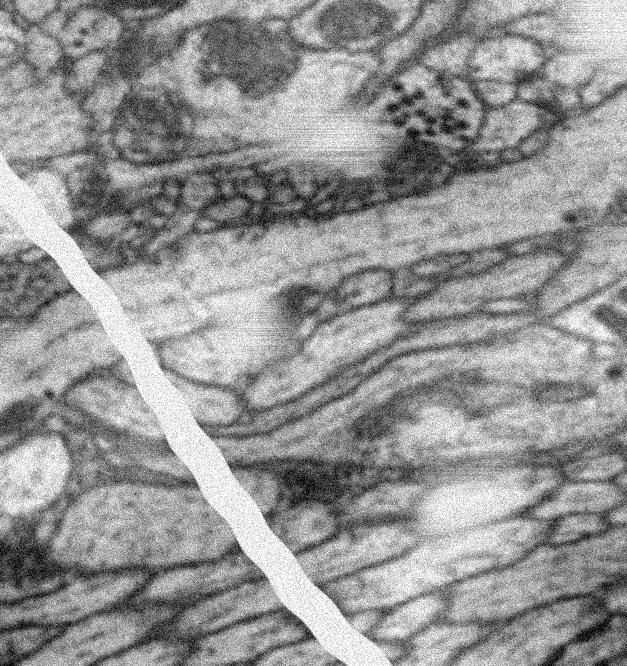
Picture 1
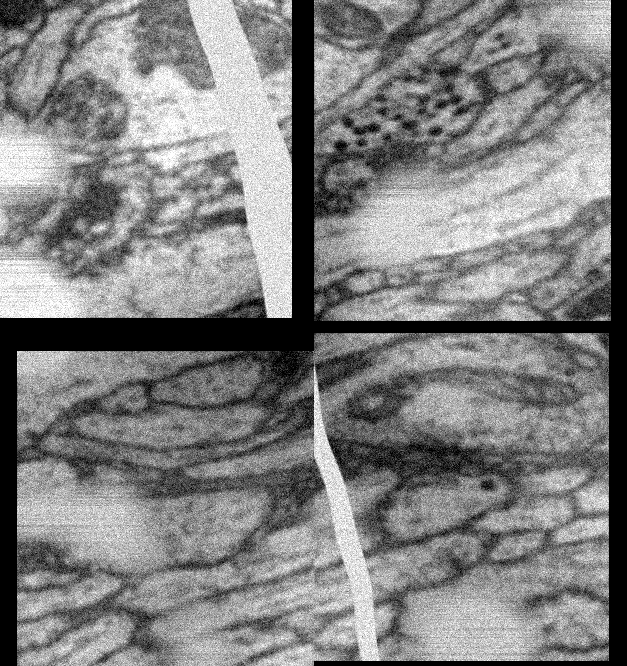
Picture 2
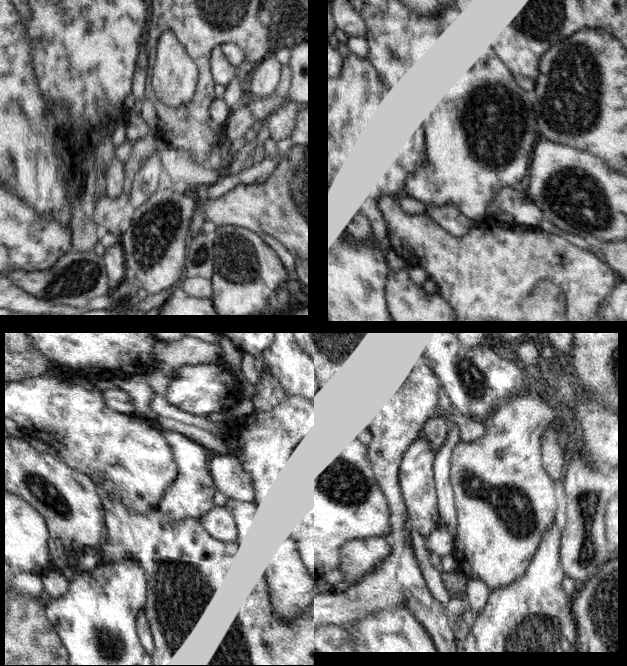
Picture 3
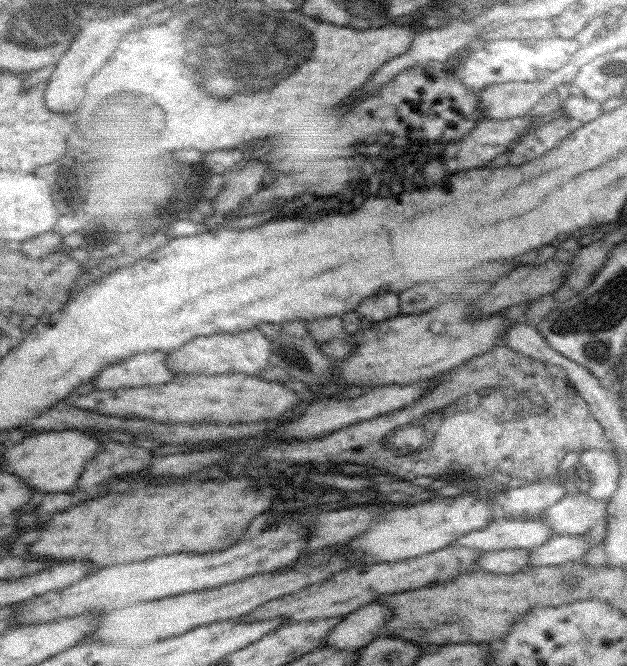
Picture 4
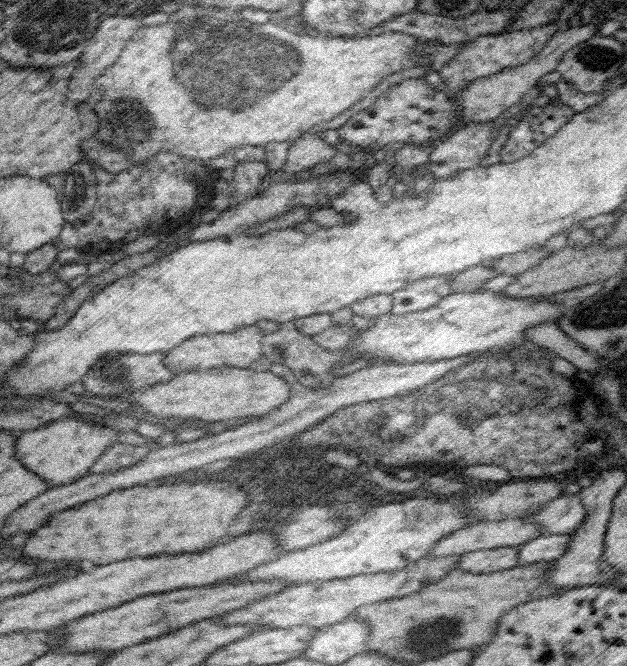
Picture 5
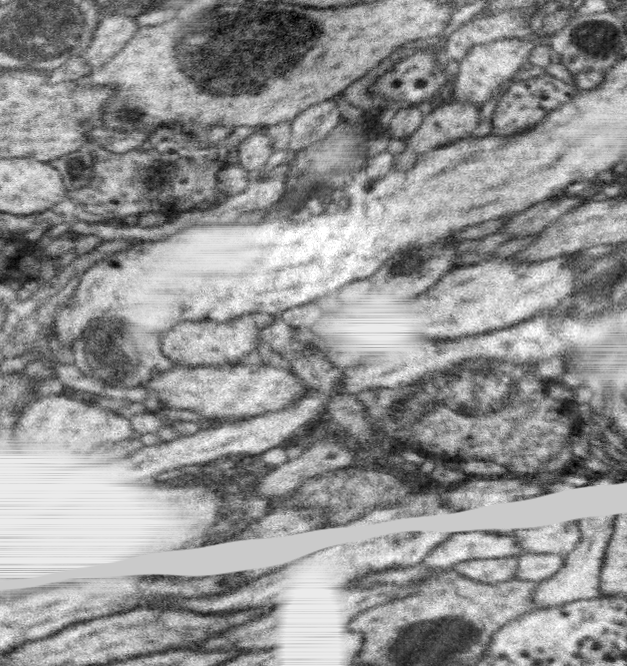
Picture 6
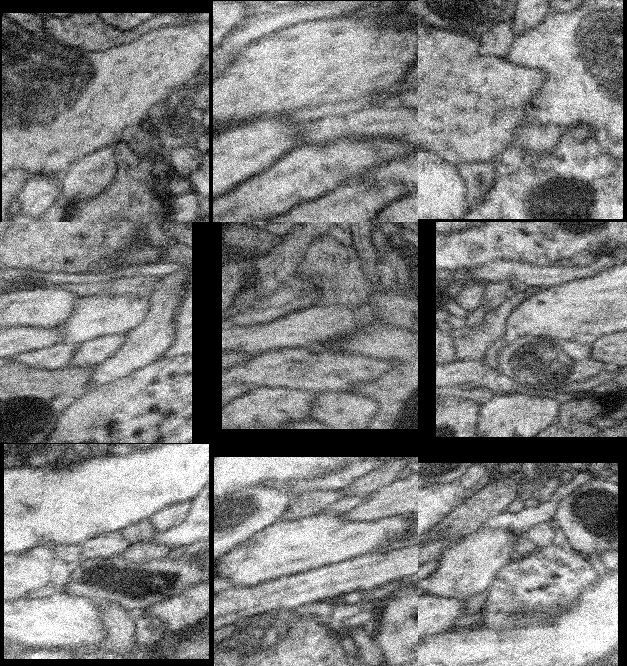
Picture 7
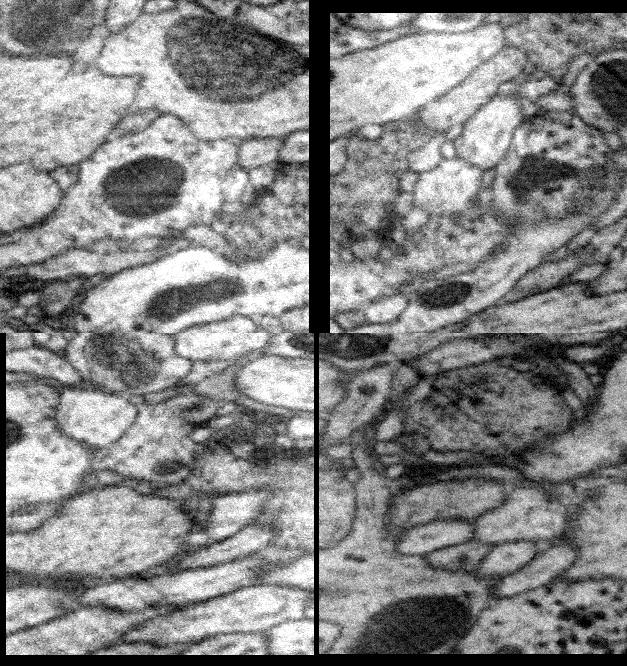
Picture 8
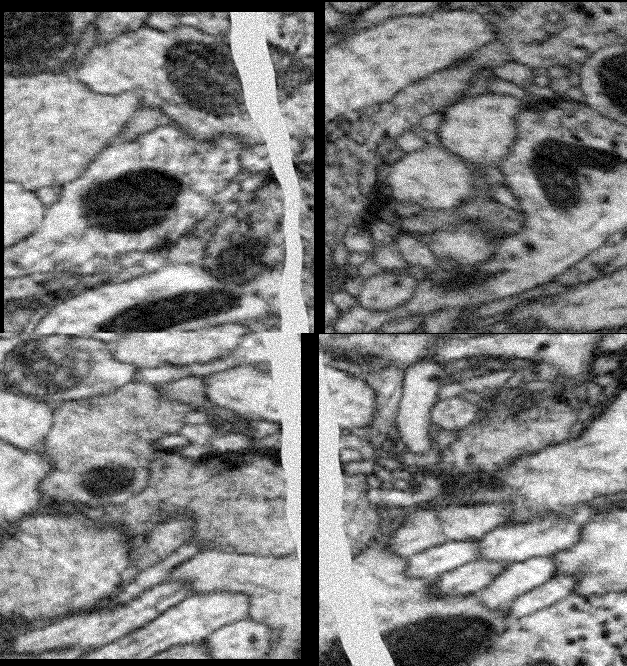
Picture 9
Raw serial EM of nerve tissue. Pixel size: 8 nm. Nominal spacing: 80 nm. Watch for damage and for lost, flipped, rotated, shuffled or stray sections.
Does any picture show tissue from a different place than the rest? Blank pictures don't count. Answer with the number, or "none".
3

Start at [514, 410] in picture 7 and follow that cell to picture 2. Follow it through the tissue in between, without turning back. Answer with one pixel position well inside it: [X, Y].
[43, 486]

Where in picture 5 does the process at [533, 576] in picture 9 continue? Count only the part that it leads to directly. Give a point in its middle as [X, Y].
[550, 547]

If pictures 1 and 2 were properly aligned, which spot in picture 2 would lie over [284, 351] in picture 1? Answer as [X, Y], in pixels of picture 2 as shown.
[298, 365]

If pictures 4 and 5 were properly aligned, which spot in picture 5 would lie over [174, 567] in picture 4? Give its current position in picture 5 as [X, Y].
[176, 559]

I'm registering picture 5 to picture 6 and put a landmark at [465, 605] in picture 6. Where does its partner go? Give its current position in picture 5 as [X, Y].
[456, 600]

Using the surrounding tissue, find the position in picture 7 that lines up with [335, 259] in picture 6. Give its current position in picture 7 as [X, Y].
[161, 482]

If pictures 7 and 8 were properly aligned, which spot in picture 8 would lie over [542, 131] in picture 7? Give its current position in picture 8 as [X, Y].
[129, 130]

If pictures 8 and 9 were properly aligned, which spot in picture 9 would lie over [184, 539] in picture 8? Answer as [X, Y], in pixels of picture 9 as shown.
[143, 552]

